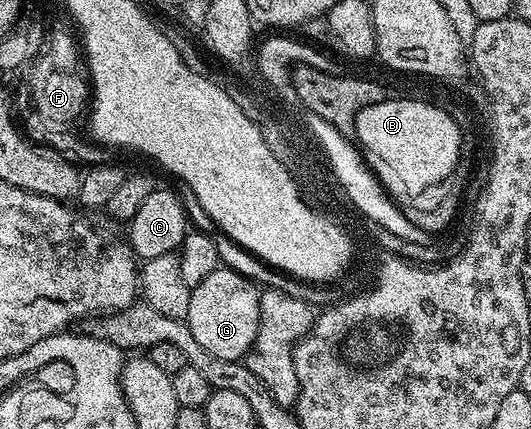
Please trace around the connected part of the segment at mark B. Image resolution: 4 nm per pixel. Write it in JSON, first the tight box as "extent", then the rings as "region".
{"extent":[355,99,460,195],"region":[[[387,99],[358,111],[355,140],[382,164],[389,165],[412,195],[447,182],[460,157],[460,133],[454,119],[444,109],[423,99]]]}

